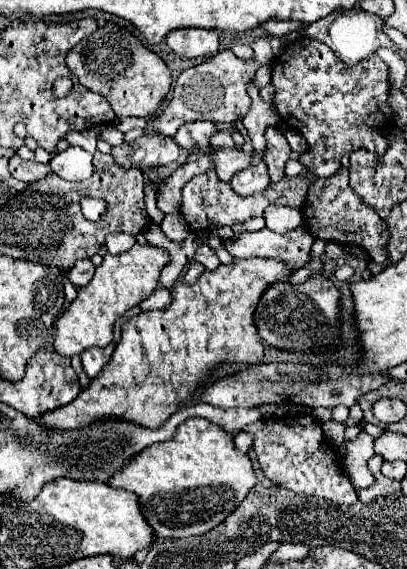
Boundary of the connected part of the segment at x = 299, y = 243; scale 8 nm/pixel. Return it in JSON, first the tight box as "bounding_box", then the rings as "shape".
{"bounding_box":[221,224,313,270],"shape":[[[305,224],[287,234],[275,234],[269,228],[261,228],[257,232],[235,234],[233,240],[227,238],[221,240],[221,244],[233,258],[279,258],[287,268],[299,270],[311,258],[313,234]]]}

